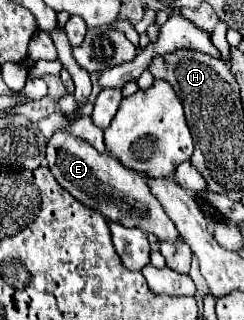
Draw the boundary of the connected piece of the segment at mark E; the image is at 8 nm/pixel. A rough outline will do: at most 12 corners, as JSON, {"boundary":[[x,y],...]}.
{"boundary":[[59,129],[47,163],[107,221],[179,237],[137,171]]}

